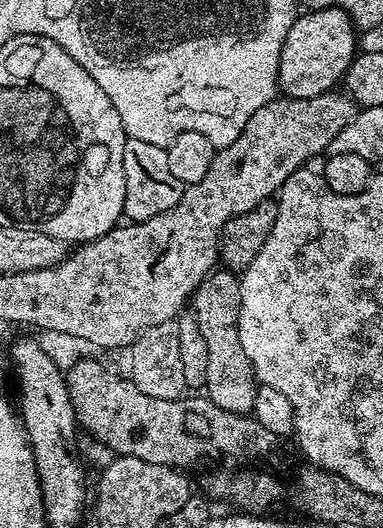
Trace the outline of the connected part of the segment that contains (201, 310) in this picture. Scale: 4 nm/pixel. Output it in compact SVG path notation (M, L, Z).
M231 272L219 273L208 274L189 302L205 340L205 397L224 414L247 416L251 414L257 379L239 343L239 278Z

